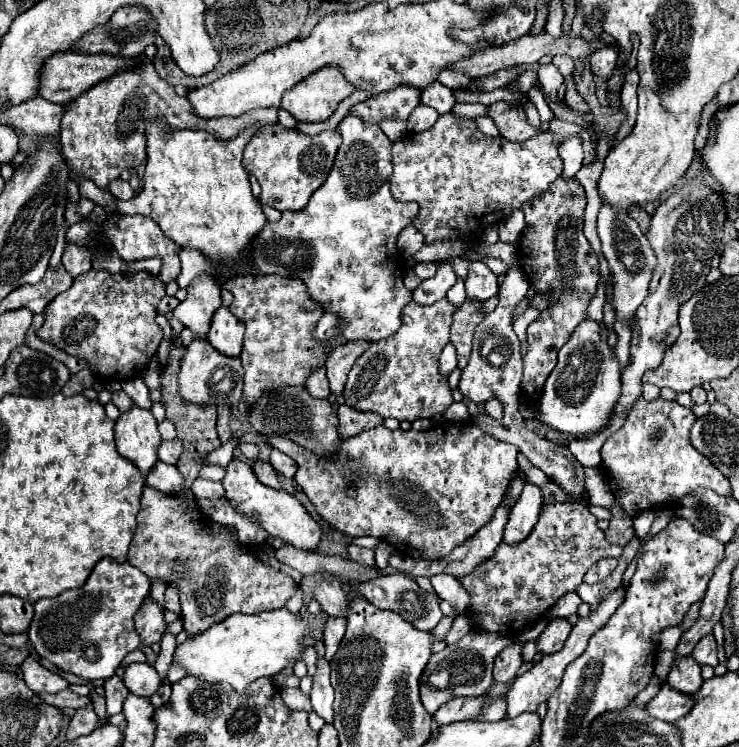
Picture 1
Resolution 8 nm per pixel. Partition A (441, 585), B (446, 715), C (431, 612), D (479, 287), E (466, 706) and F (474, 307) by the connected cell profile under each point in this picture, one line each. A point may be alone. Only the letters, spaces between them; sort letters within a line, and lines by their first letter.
A
B E
C
D
F

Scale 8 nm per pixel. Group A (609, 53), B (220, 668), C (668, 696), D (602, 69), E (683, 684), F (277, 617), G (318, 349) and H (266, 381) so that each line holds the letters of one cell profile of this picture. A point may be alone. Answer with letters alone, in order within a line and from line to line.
A D
B F
C
E
G H

